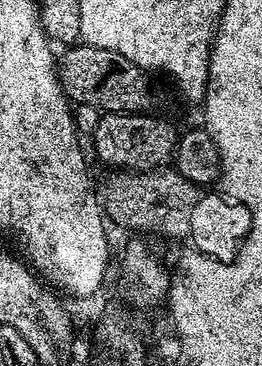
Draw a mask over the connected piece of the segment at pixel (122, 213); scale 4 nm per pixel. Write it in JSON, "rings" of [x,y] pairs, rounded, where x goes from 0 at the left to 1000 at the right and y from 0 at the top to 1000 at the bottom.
{"rings":[[[599,462],[592,467],[481,467],[427,473],[401,505],[389,511],[389,563],[408,596],[427,598],[458,620],[492,620],[504,631],[611,631],[626,642],[645,642],[656,653],[687,653],[721,639],[733,617],[733,582],[748,574],[771,533],[752,503],[729,500],[695,473],[668,462]]]}

